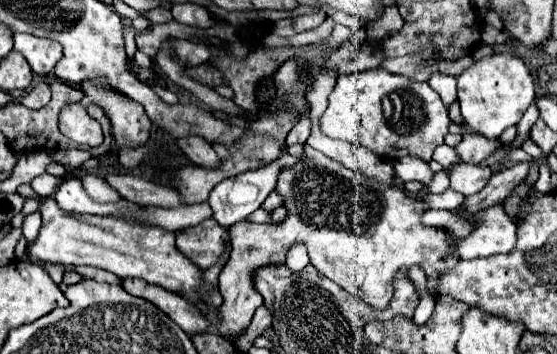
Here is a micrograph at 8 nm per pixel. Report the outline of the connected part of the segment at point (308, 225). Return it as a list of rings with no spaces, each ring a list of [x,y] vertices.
[[[305,145],[305,157],[309,157],[309,161],[301,161],[279,173],[277,191],[285,197],[285,207],[289,211],[289,217],[281,225],[279,223],[257,225],[257,223],[239,221],[229,229],[233,251],[231,251],[229,263],[223,267],[219,275],[219,291],[223,295],[223,305],[219,307],[217,331],[223,337],[243,335],[253,319],[255,309],[263,305],[263,297],[259,297],[251,281],[253,269],[261,265],[285,263],[285,253],[289,251],[293,243],[305,243],[305,247],[309,247],[309,263],[319,273],[335,281],[339,287],[343,287],[351,295],[363,299],[375,311],[383,311],[389,307],[389,301],[393,295],[393,281],[401,267],[411,267],[411,265],[421,267],[427,275],[427,289],[431,295],[435,295],[439,277],[451,271],[459,261],[455,259],[455,253],[451,251],[451,235],[441,227],[427,227],[421,223],[421,215],[427,211],[427,205],[421,199],[405,193],[399,187],[387,187],[359,173],[353,173],[339,161],[325,157],[323,153],[315,151],[309,145]]]

